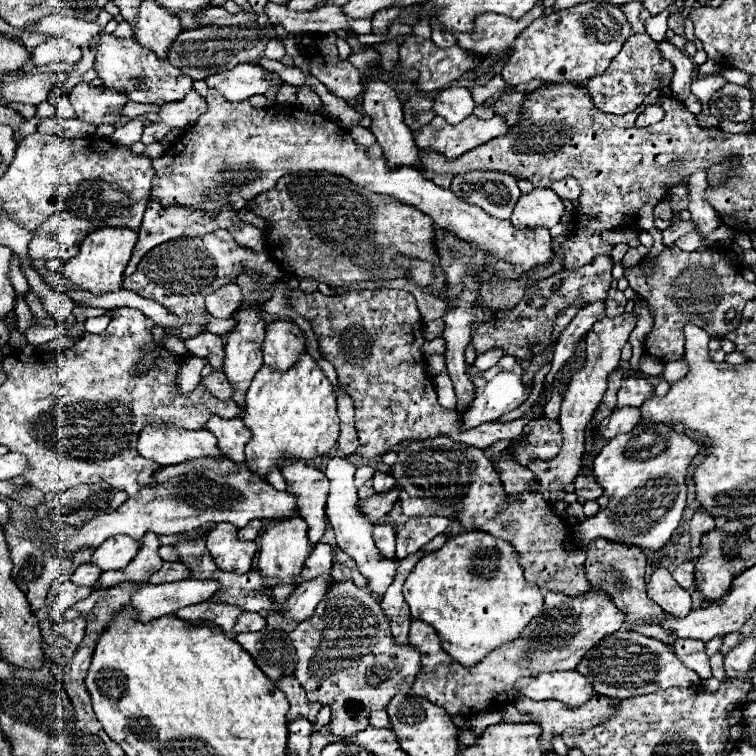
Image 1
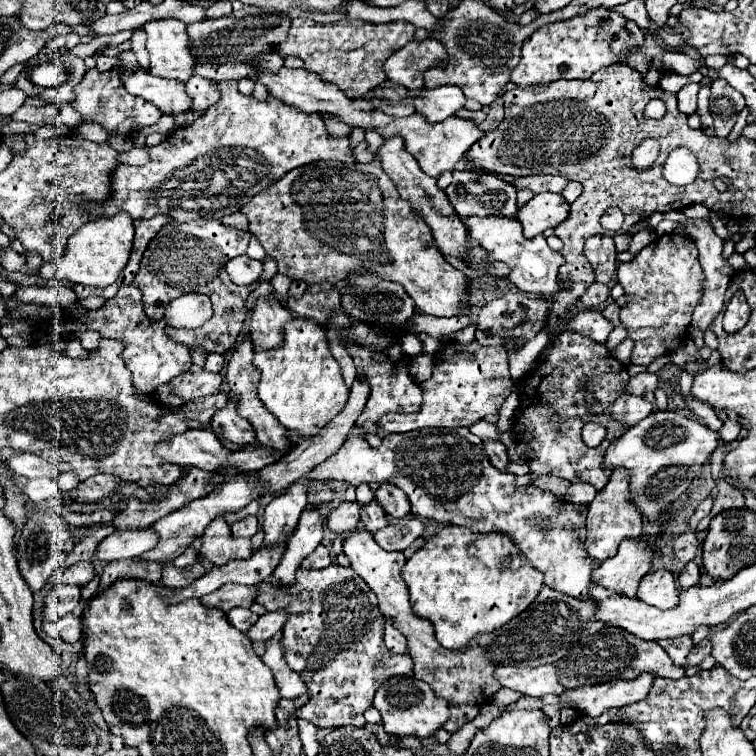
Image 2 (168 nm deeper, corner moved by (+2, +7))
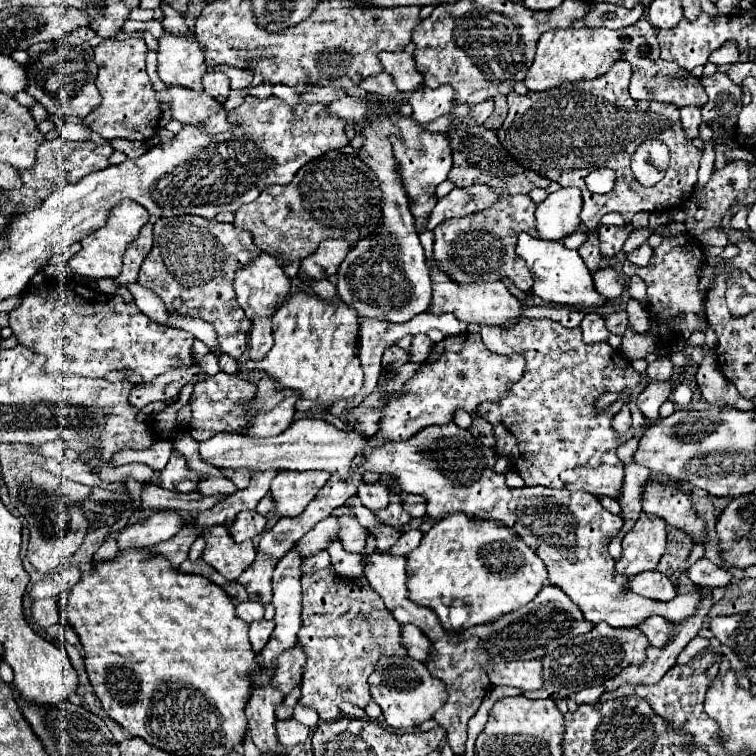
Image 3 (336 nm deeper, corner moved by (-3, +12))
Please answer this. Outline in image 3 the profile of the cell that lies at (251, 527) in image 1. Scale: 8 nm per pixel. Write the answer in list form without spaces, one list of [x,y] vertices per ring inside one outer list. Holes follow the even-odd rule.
[[[250,510],[250,512],[240,512],[234,524],[228,528],[228,532],[236,542],[244,542],[248,538],[262,534],[264,526],[266,526],[266,518],[256,510]]]

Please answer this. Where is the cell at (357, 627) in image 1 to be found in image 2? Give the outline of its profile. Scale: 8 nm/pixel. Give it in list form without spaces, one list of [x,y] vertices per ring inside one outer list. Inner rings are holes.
[[[329,565],[319,571],[297,569],[293,585],[261,581],[255,589],[255,601],[265,609],[273,611],[285,605],[291,615],[283,627],[281,645],[289,667],[299,673],[309,689],[309,701],[301,711],[297,711],[297,717],[303,717],[321,729],[343,725],[363,727],[363,713],[373,705],[373,695],[379,685],[393,675],[409,675],[413,671],[409,655],[395,655],[385,647],[385,617],[377,607],[377,597],[351,567]],[[367,607],[371,607],[371,611]]]

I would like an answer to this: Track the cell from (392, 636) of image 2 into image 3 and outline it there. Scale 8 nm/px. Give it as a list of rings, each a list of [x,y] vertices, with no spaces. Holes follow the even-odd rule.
[[[404,624],[402,626],[402,640],[408,650],[408,656],[426,662],[426,658],[430,656],[430,650],[432,650],[432,642],[426,638],[426,634],[418,626]]]

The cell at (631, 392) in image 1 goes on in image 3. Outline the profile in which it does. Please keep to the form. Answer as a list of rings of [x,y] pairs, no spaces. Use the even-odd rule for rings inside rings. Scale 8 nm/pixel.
[[[658,358],[656,362],[648,364],[646,374],[650,376],[650,380],[668,380],[672,374],[674,364],[670,362],[670,358]]]

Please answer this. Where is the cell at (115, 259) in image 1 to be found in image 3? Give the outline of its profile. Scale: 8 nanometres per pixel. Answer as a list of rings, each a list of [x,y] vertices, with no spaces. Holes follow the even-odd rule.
[[[122,200],[122,204],[116,204],[114,210],[110,210],[110,216],[108,216],[106,224],[80,242],[82,250],[70,260],[72,270],[76,274],[82,274],[82,276],[92,278],[92,280],[116,278],[122,272],[122,256],[126,252],[126,246],[130,244],[130,240],[138,238],[142,226],[148,220],[150,220],[150,214],[146,212],[146,208],[142,208],[134,200]]]

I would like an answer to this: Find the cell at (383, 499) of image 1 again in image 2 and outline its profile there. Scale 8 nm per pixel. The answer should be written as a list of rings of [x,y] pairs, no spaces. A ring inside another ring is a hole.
[[[343,501],[337,509],[333,509],[327,515],[327,525],[337,533],[345,533],[357,527],[359,515],[361,515],[361,505],[357,501],[351,501],[351,503]]]

